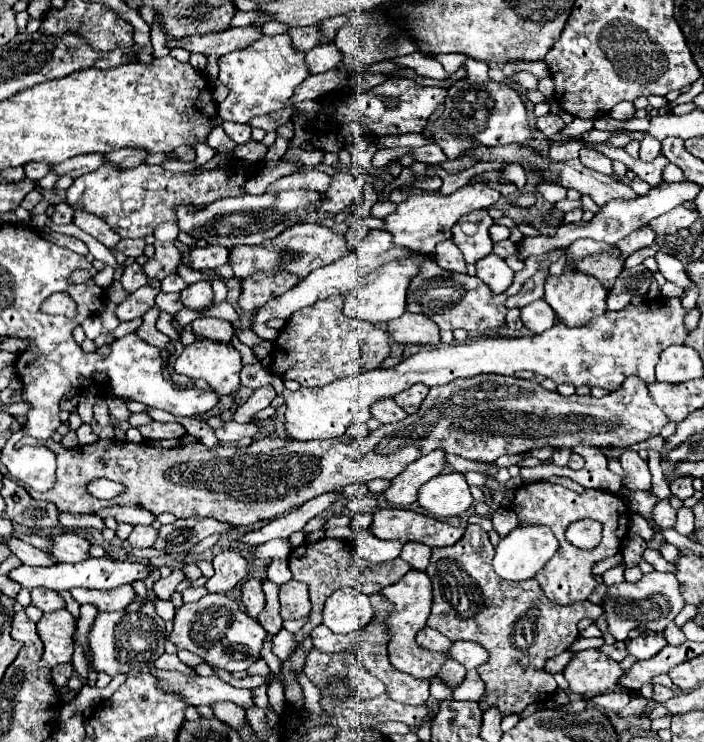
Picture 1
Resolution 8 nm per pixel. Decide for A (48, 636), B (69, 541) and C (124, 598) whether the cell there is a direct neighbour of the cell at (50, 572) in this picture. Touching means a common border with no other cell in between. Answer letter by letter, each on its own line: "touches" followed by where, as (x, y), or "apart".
A: apart
B: touches (76, 562)
C: touches (100, 589)

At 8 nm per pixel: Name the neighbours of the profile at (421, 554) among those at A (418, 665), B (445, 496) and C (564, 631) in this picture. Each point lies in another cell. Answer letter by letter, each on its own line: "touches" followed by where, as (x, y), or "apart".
A: touches (417, 569)
B: apart
C: touches (429, 560)

